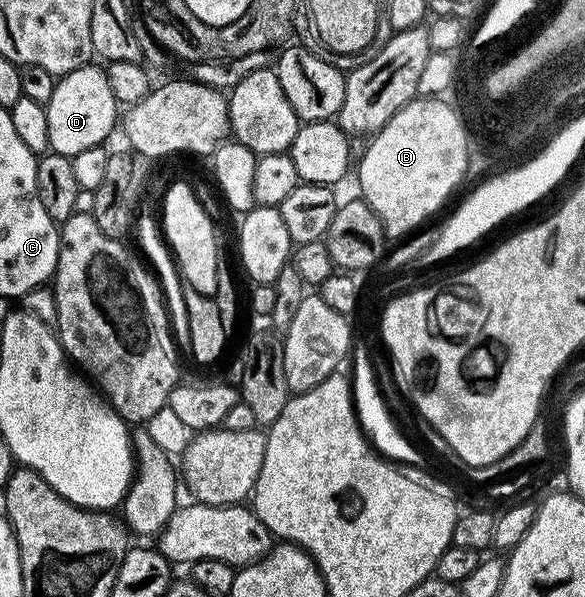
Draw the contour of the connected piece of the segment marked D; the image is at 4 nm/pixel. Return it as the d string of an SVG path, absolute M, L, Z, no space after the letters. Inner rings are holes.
M81 65L76 71L57 78L52 99L45 105L50 149L65 157L75 157L80 151L88 151L88 147L102 145L105 137L113 131L114 124L117 121L119 124L120 102L114 98L106 69L97 69L96 65Z

